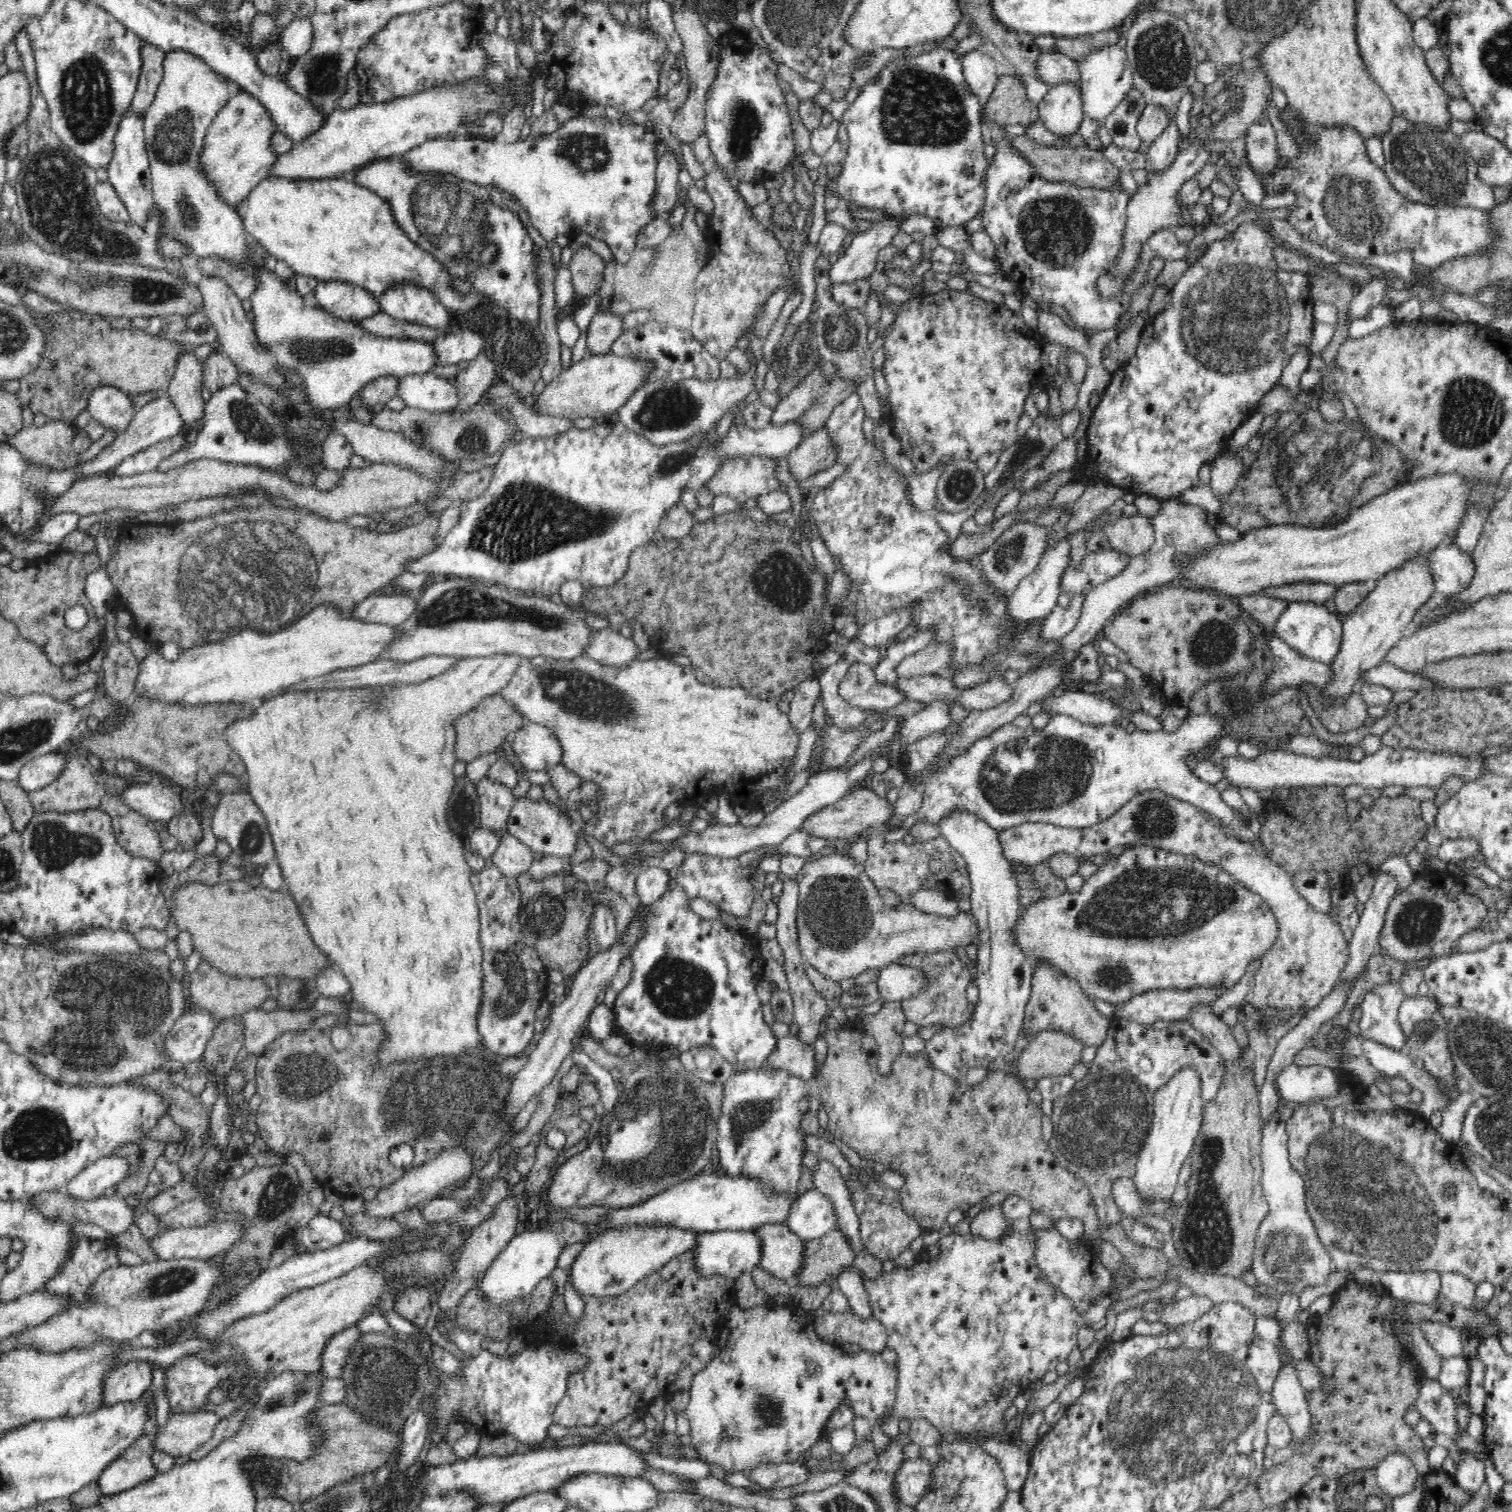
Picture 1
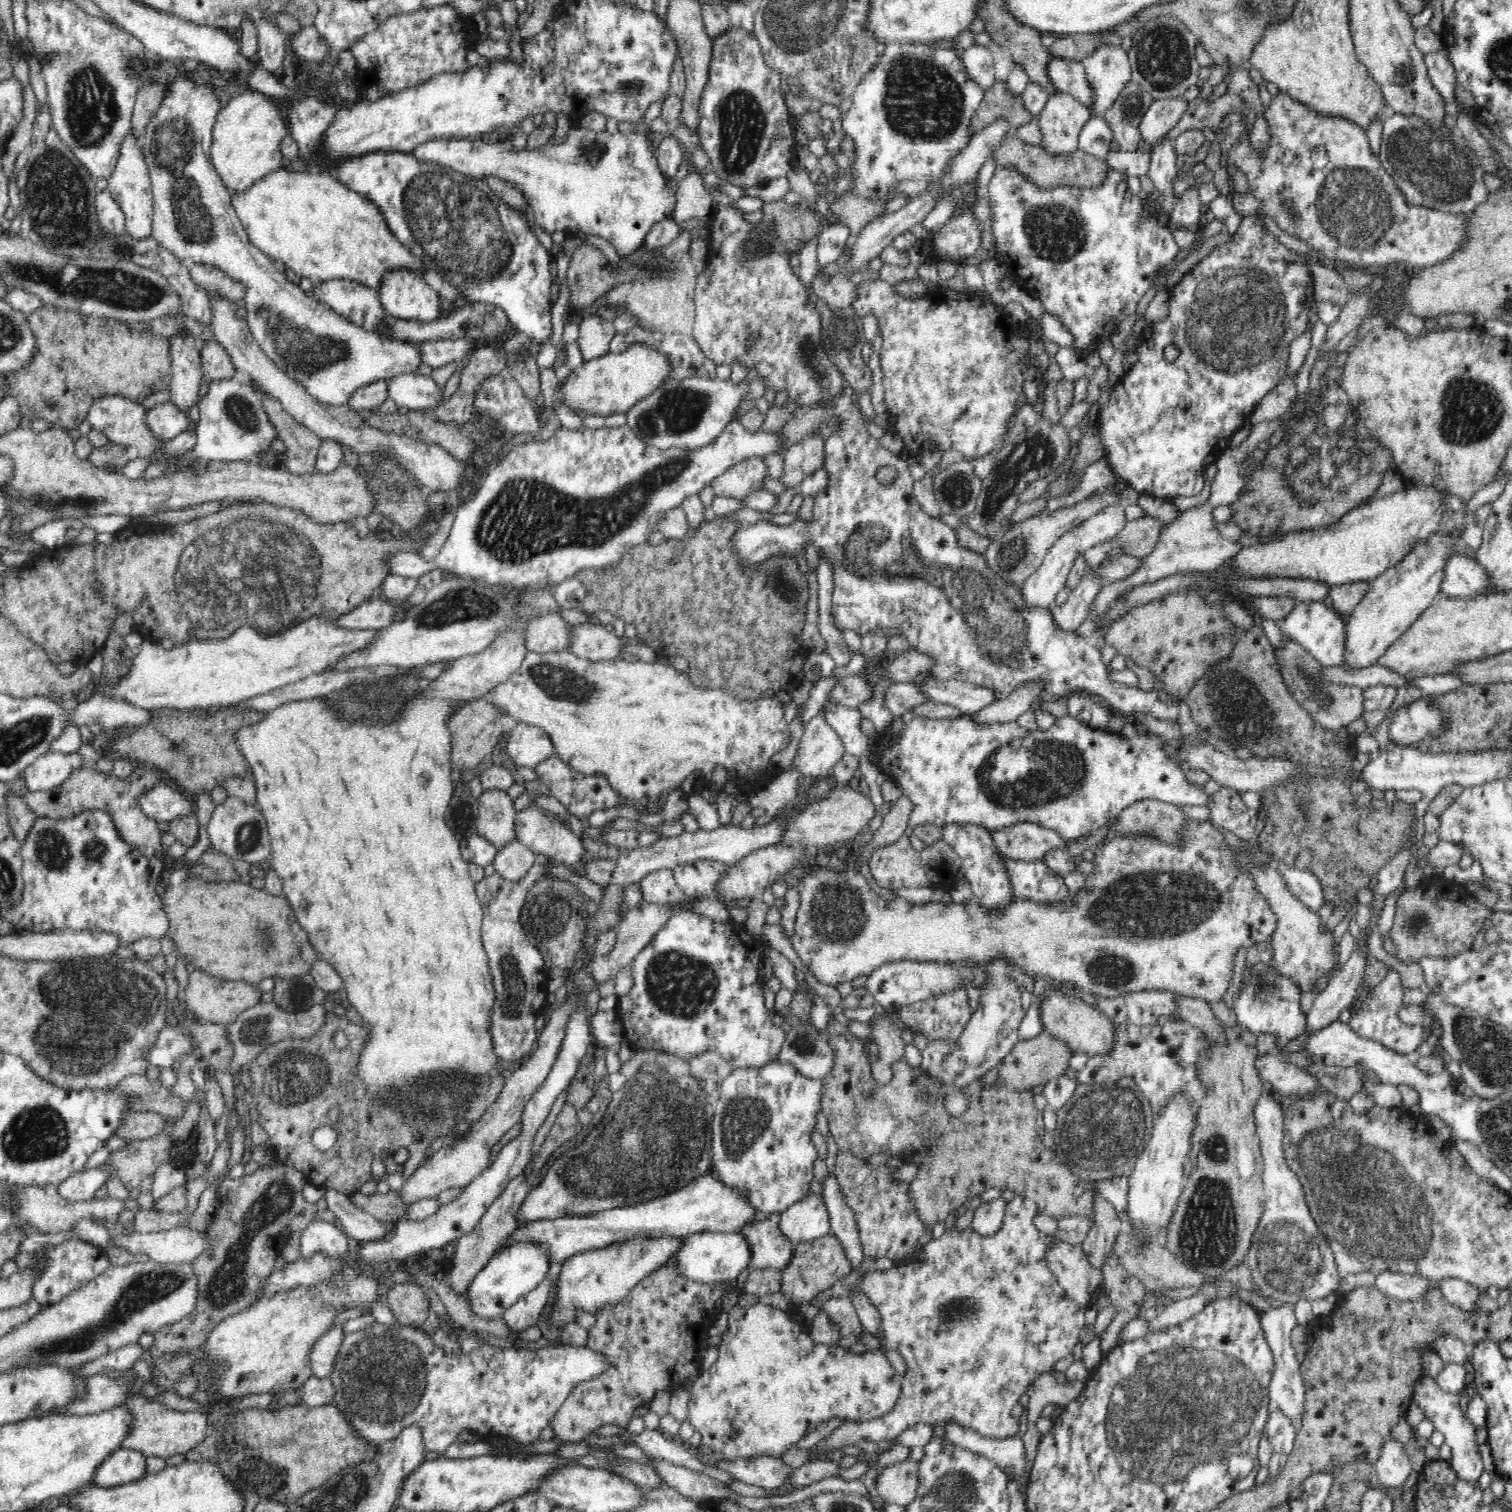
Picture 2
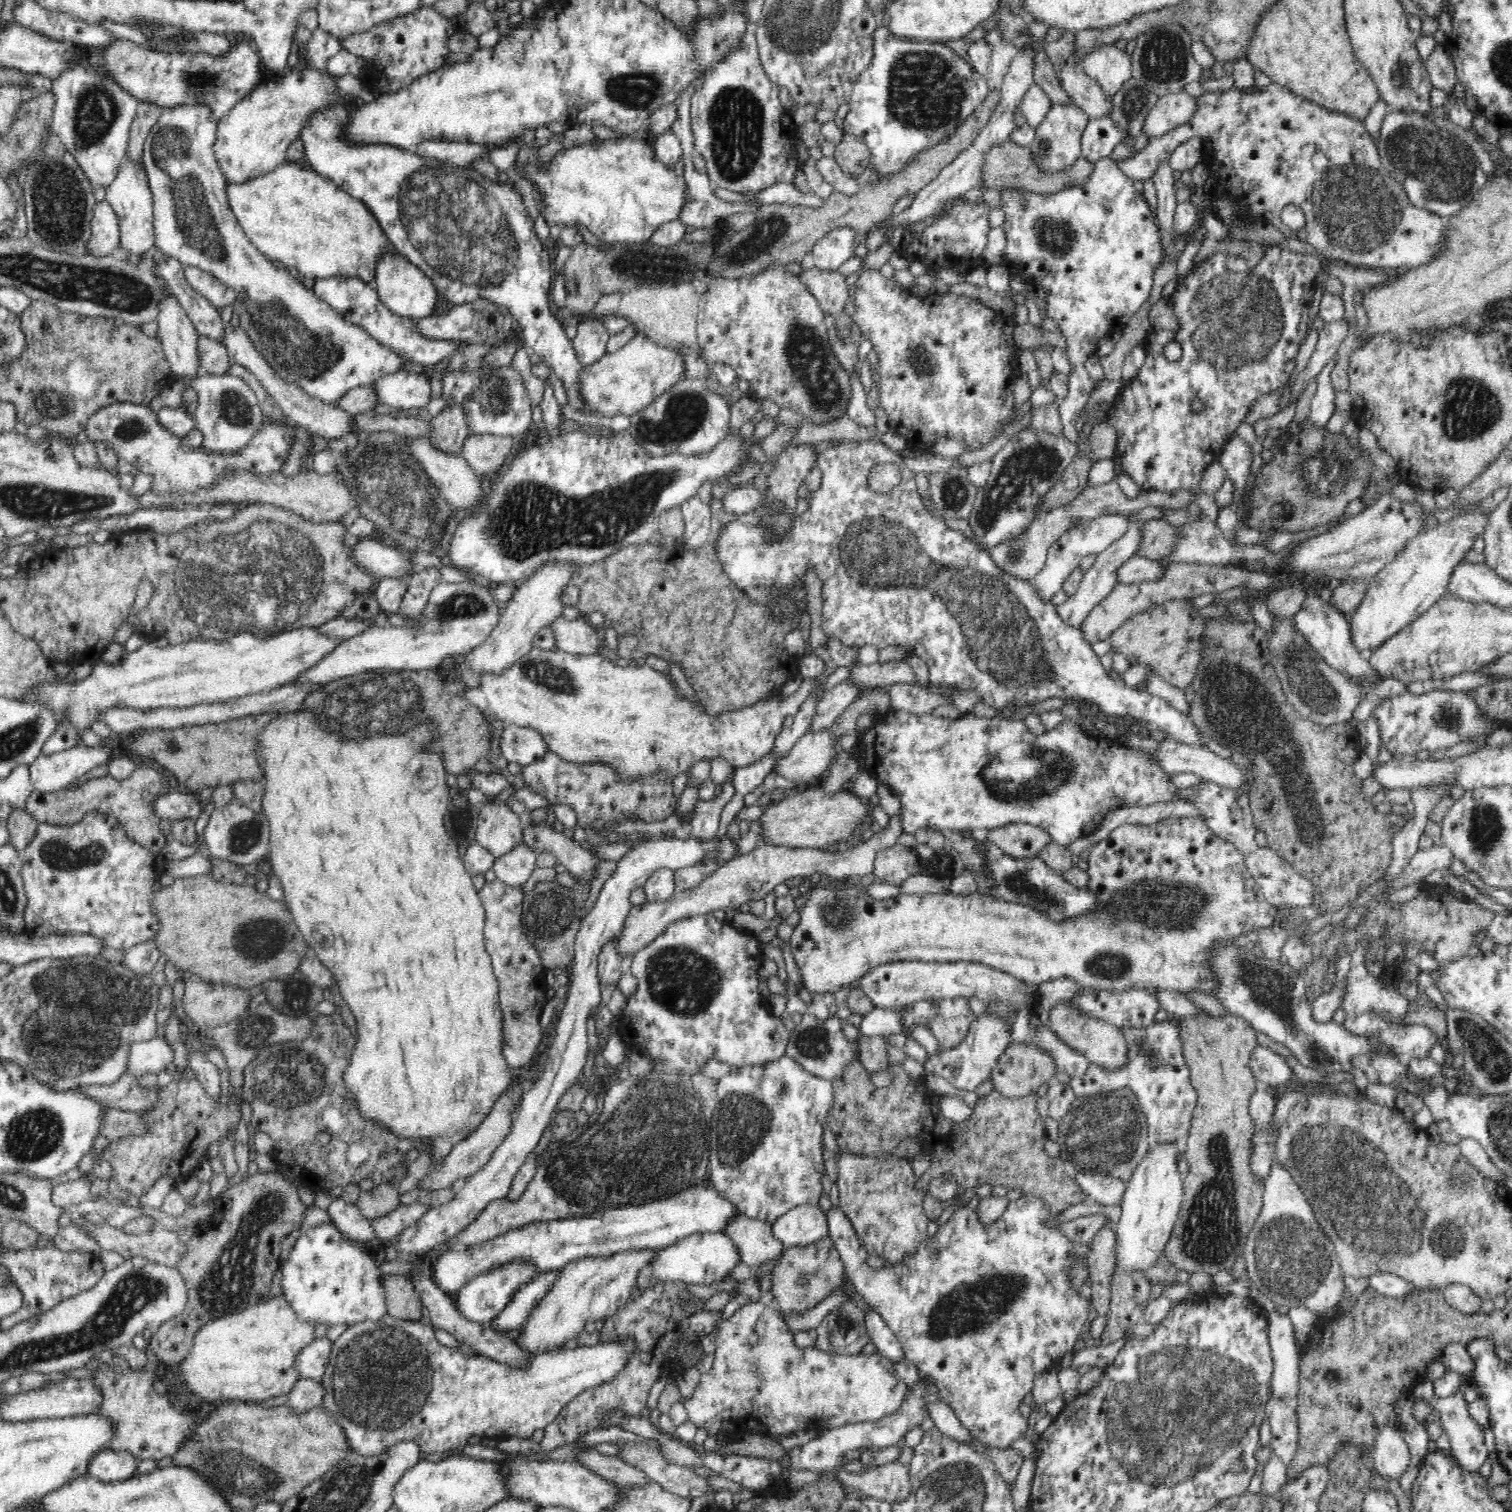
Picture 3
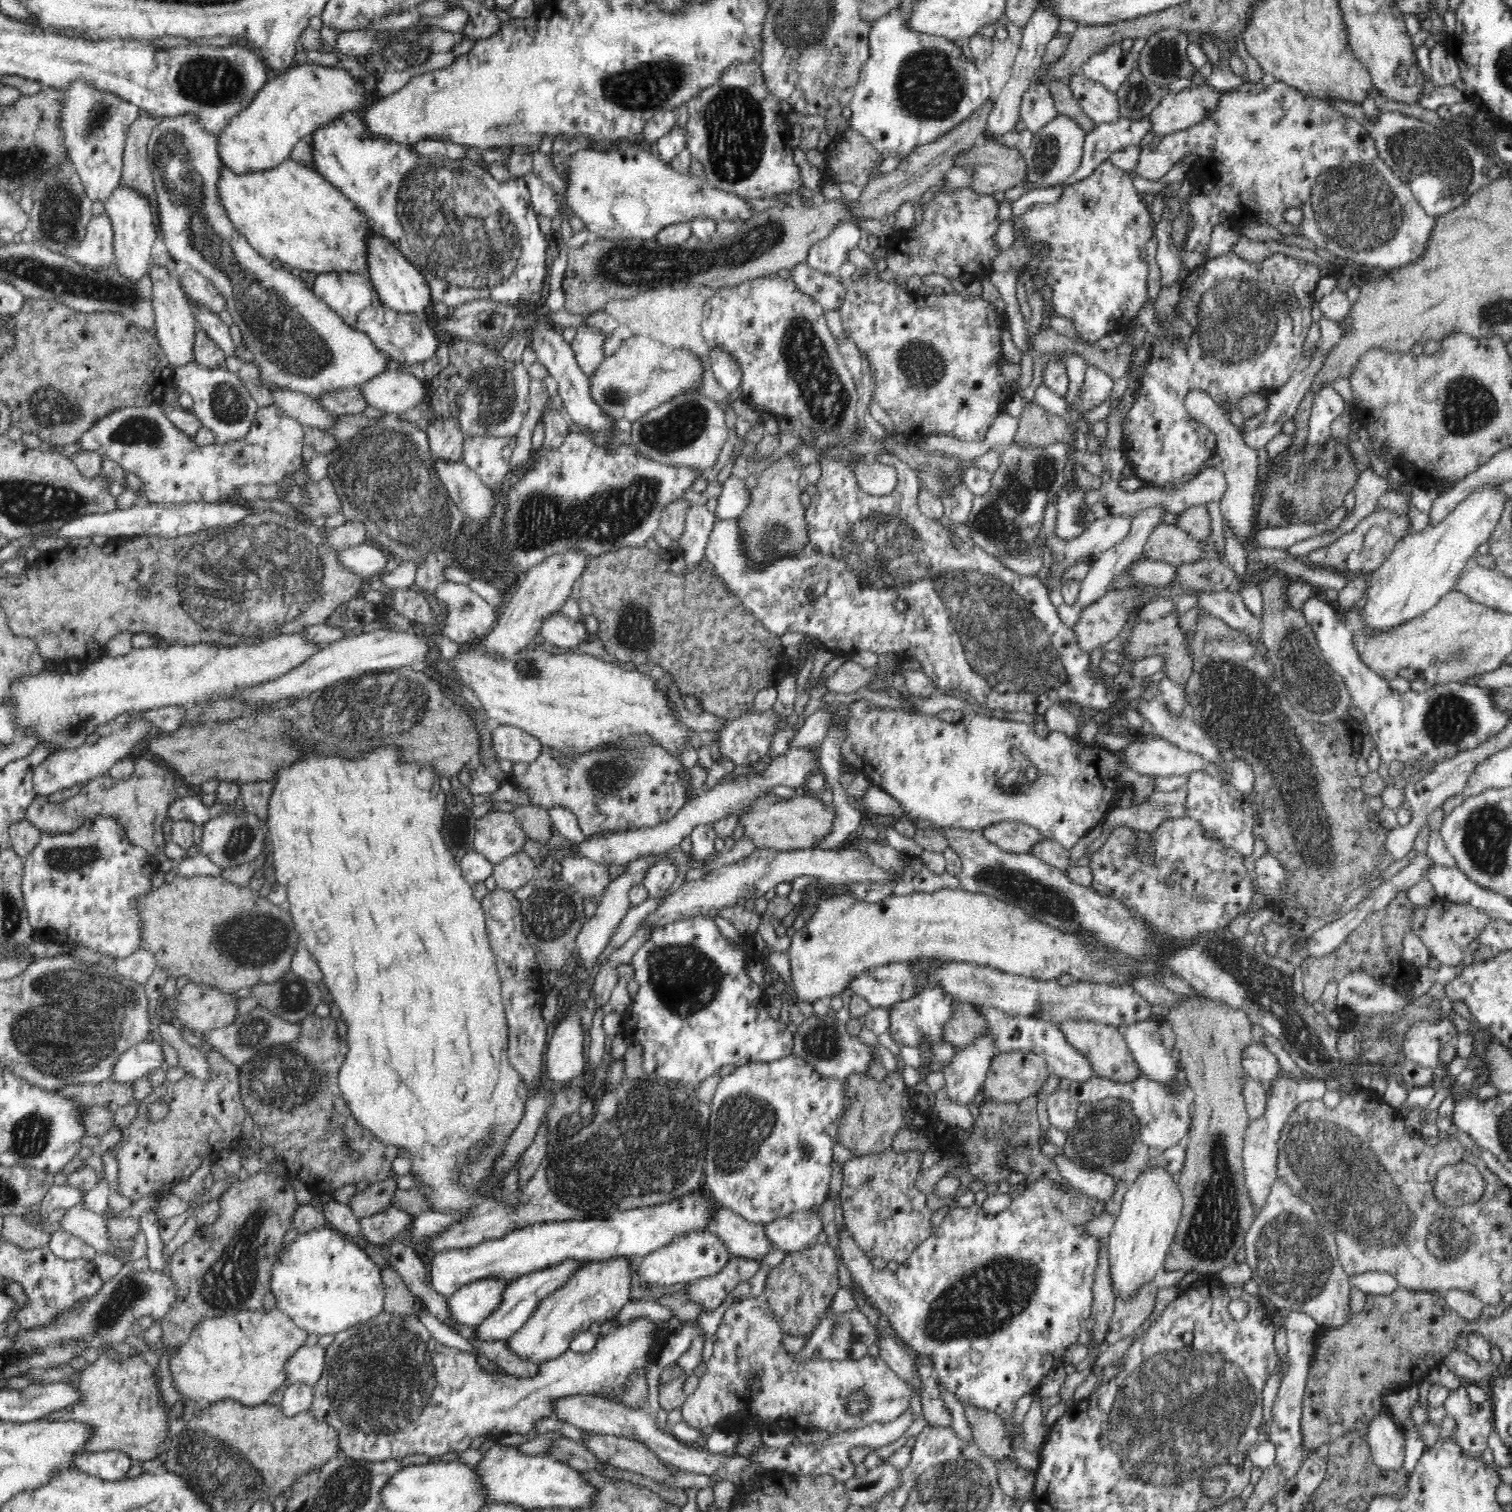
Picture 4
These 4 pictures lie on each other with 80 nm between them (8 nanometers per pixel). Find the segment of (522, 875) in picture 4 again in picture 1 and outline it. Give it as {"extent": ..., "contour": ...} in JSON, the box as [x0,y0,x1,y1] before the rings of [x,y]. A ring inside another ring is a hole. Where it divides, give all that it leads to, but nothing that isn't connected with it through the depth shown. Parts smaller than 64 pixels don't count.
{"extent":[493,832,534,878],"contour":[[[504,832],[498,849],[493,854],[493,864],[506,876],[517,878],[526,874],[534,862],[534,851],[518,841],[513,834]]]}

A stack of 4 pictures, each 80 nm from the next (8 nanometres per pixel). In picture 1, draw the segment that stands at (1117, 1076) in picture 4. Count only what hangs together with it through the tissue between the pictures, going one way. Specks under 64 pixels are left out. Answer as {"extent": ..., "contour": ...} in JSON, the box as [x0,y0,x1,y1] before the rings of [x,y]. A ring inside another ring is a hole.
{"extent":[1019,959,1111,1047],"contour":[[[1037,959],[1033,964],[1031,994],[1026,1004],[1022,1027],[1019,1029],[1020,1034],[1028,1033],[1028,1040],[1032,1040],[1047,1029],[1062,1029],[1068,1034],[1075,1034],[1085,1046],[1100,1047],[1106,1041],[1111,1023],[1094,1007],[1092,998],[1083,992],[1077,980],[1066,976],[1050,961]]]}

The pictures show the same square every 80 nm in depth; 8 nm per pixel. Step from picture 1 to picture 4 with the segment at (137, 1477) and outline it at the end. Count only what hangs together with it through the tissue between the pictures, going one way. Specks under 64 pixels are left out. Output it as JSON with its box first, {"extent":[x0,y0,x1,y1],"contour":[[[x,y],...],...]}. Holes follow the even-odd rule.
{"extent":[76,1451,135,1481],"contour":[[[89,1451],[77,1456],[76,1468],[105,1481],[117,1481],[126,1478],[130,1461],[131,1465],[135,1462],[125,1452]]]}

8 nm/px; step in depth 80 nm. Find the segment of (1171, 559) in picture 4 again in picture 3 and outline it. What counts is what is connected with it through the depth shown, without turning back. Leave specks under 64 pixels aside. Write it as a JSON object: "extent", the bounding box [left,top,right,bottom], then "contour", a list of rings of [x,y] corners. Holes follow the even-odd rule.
{"extent":[1137,519,1178,561],"contour":[[[1163,519],[1146,520],[1142,524],[1142,540],[1138,546],[1137,556],[1160,561],[1168,557],[1178,542],[1178,528]]]}

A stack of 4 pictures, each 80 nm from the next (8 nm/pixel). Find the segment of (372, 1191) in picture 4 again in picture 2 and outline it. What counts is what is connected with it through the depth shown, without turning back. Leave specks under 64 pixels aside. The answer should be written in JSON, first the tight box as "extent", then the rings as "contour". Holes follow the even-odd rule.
{"extent":[364,1187,406,1224],"contour":[[[393,1187],[386,1194],[380,1194],[378,1191],[368,1195],[364,1202],[364,1210],[382,1223],[390,1224],[401,1220],[401,1214],[406,1210],[404,1201]]]}

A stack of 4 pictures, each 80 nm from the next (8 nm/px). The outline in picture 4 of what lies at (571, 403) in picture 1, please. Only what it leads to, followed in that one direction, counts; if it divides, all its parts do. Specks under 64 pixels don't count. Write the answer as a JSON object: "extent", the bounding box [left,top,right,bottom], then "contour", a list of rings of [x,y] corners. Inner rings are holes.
{"extent":[587,336,704,422],"contour":[[[634,336],[624,342],[613,356],[606,357],[587,377],[590,395],[609,417],[636,422],[652,408],[658,408],[660,404],[682,392],[688,392],[690,388],[701,386],[704,366],[697,355],[654,339]]]}

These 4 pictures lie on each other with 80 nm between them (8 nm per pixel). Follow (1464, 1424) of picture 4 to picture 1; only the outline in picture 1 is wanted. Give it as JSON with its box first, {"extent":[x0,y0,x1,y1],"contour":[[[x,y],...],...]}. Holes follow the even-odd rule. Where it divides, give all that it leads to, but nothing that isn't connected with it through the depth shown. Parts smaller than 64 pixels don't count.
{"extent":[1417,1378,1486,1498],"contour":[[[1426,1378],[1420,1380],[1420,1395],[1417,1408],[1422,1416],[1430,1422],[1432,1430],[1442,1432],[1450,1438],[1460,1436],[1460,1428],[1456,1421],[1456,1402],[1438,1380]],[[1454,1448],[1453,1453],[1456,1468],[1453,1478],[1458,1487],[1468,1491],[1473,1498],[1485,1480],[1486,1471],[1484,1471],[1484,1463],[1474,1453],[1467,1450],[1462,1451]]]}

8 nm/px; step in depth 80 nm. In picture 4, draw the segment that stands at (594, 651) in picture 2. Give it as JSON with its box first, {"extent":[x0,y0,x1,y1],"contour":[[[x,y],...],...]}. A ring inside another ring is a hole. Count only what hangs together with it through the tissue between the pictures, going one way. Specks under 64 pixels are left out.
{"extent":[539,611,593,648],"contour":[[[562,611],[545,620],[539,635],[544,637],[546,643],[560,648],[574,648],[593,639],[588,635],[583,619],[574,621]]]}

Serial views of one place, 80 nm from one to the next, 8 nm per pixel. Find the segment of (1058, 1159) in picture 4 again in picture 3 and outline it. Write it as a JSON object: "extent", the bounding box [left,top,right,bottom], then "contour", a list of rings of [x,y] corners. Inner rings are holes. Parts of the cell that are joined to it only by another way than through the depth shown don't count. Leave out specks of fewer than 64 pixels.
{"extent":[1073,1173,1127,1205],"contour":[[[1073,1173],[1074,1181],[1078,1182],[1082,1191],[1103,1205],[1121,1204],[1127,1184],[1121,1179],[1106,1175],[1086,1176]]]}

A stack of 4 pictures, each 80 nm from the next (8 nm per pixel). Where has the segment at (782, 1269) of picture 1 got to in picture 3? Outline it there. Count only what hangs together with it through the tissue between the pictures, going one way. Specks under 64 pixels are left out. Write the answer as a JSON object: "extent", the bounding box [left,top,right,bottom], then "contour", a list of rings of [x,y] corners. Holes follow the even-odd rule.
{"extent":[724,1214,785,1269],"contour":[[[741,1214],[726,1226],[724,1233],[732,1237],[740,1249],[741,1262],[757,1269],[768,1260],[775,1259],[775,1262],[778,1262],[785,1249],[772,1231],[770,1222]]]}

